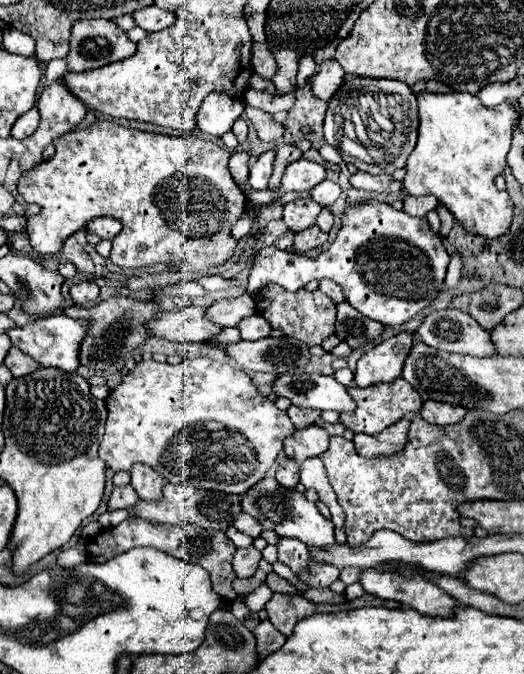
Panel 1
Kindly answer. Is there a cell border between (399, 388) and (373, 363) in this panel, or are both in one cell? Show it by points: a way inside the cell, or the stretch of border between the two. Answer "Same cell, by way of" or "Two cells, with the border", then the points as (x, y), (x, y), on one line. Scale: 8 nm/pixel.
Two cells, with the border (353, 384), (359, 386), (359, 388), (366, 388), (367, 386), (372, 386), (373, 384), (380, 384), (384, 381), (393, 381), (396, 377), (402, 376)

